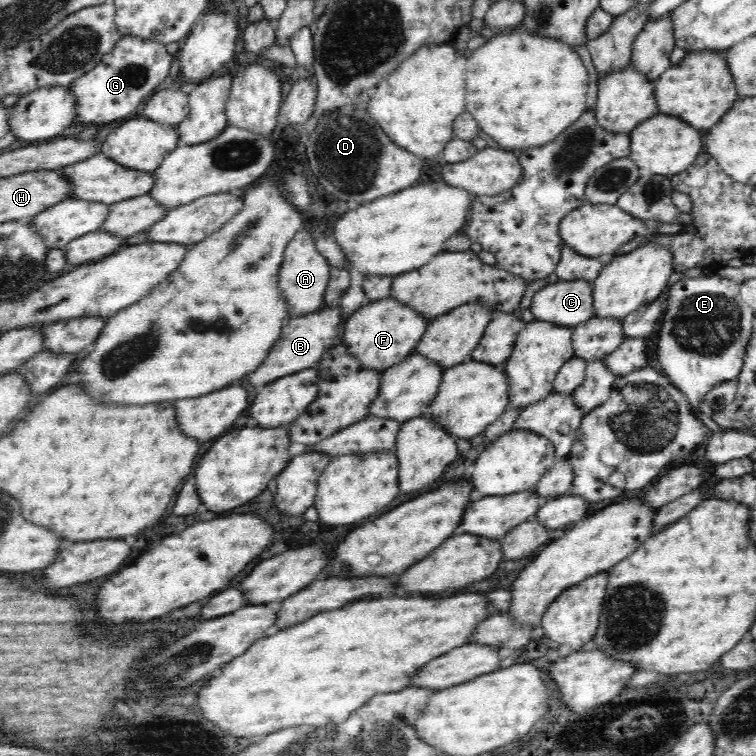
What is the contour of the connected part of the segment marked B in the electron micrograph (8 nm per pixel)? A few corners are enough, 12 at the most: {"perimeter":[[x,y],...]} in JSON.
{"perimeter":[[338,306],[288,317],[254,388],[316,369],[342,339]]}

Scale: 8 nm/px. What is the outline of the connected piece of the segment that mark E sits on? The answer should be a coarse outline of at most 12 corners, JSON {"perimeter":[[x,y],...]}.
{"perimeter":[[716,274],[665,292],[656,358],[698,405],[740,374],[754,310]]}

